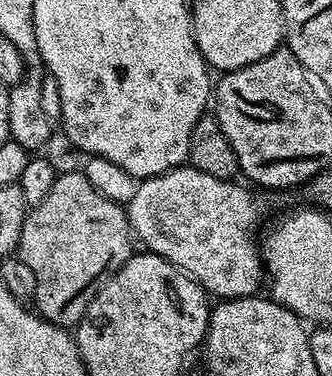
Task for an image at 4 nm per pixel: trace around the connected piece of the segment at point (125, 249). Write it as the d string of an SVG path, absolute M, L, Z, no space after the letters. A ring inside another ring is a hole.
M62 171L55 186L51 186L47 198L26 211L23 230L17 243L16 255L27 262L35 274L37 289L33 300L36 311L44 320L66 330L72 329L85 317L87 306L92 302L93 295L100 290L103 281L129 260L134 251L132 243L128 211L122 205L120 208L111 197L104 196L83 173Z

